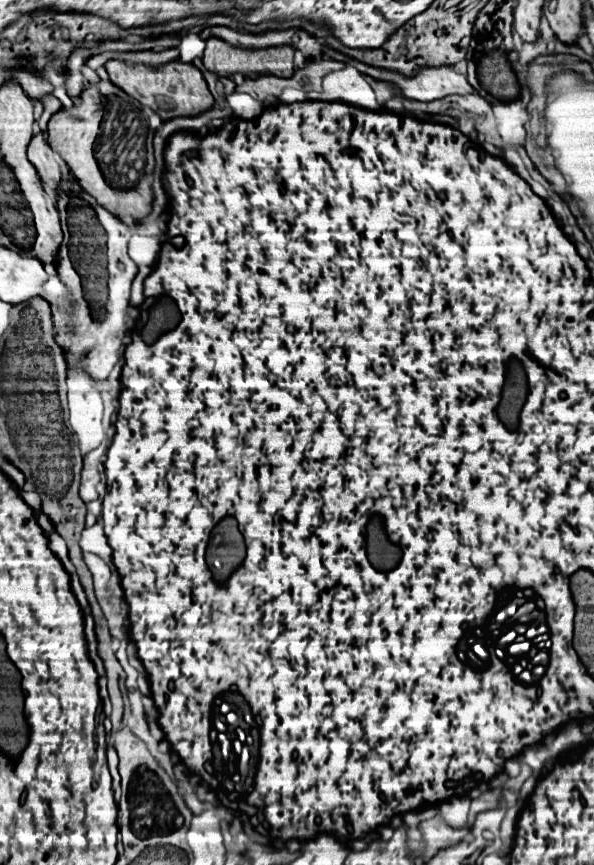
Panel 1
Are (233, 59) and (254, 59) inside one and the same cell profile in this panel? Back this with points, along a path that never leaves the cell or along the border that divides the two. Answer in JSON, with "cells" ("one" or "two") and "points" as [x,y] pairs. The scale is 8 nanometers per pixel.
{"cells":"one","points":[[244,64]]}

